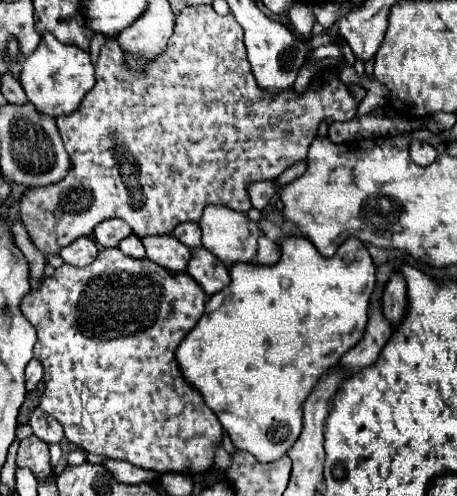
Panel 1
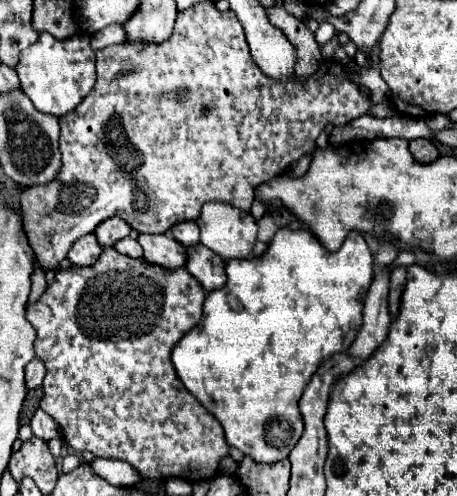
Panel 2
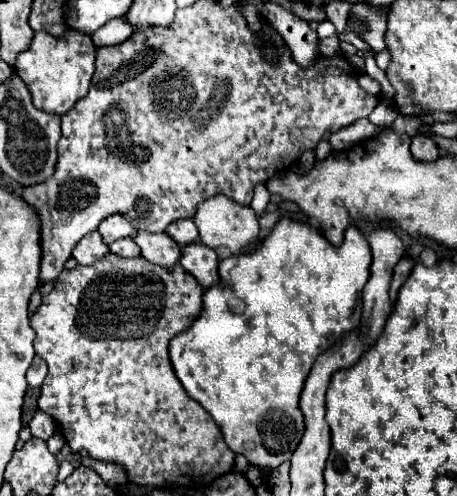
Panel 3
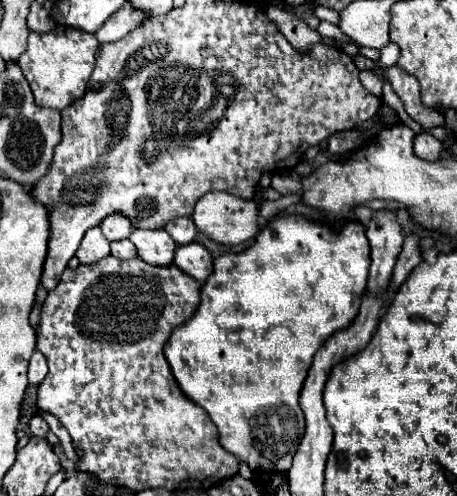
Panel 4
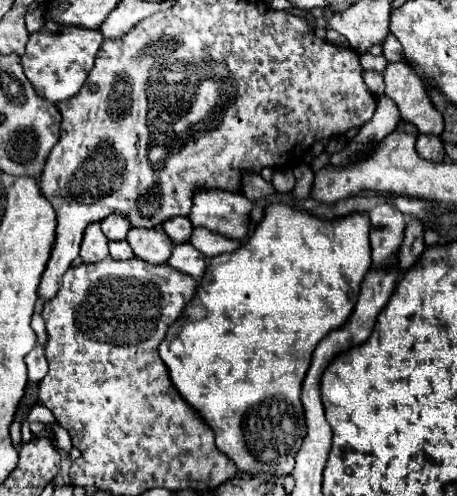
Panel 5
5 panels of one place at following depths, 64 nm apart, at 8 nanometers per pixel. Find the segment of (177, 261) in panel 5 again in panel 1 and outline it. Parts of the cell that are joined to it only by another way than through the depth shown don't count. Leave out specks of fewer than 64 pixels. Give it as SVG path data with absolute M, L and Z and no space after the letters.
M194 248L186 272L202 286L208 296L214 296L230 284L230 272L226 264L220 264L206 248Z

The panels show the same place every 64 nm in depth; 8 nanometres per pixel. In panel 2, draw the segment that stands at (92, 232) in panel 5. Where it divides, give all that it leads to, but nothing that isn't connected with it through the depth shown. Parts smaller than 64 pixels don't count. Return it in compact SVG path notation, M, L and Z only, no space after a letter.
M88 234L88 236L82 236L74 242L74 246L68 252L68 260L74 266L90 266L100 256L100 252L102 252L102 246L98 244L96 236Z

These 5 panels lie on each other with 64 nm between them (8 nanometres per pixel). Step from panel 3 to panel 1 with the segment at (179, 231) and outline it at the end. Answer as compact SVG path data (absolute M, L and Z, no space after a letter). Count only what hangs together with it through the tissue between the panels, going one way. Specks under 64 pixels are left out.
M184 222L174 230L174 236L186 244L188 248L200 248L202 246L202 232L196 222Z

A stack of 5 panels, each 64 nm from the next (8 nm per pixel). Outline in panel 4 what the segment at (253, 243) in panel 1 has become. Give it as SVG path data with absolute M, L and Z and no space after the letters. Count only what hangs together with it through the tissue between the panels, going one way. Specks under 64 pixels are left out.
M210 192L208 196L202 196L194 208L192 220L208 240L222 244L222 246L238 246L242 242L248 242L258 236L258 206L252 200L236 200L236 196L228 196L226 192Z

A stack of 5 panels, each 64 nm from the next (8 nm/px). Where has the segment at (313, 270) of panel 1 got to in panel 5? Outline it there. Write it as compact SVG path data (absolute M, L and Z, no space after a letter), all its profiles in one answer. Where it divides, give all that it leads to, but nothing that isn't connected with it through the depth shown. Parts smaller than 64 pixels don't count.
M288 204L268 206L264 220L256 224L244 246L208 260L194 300L204 306L206 316L196 322L182 320L178 334L158 346L172 384L212 426L216 446L236 462L238 470L266 480L292 472L294 456L306 436L304 410L300 404L302 380L318 342L328 332L346 324L354 312L360 284L372 264L368 232L370 222L362 214L326 222L306 212L294 212Z

